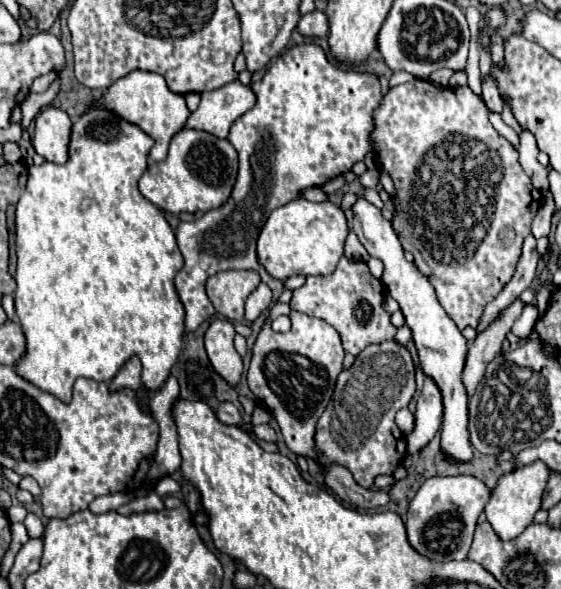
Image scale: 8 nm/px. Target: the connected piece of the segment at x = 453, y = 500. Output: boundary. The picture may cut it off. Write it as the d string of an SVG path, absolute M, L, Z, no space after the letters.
M457 476L457 478L429 478L419 488L415 498L409 504L407 512L407 538L409 544L423 556L443 562L443 560L465 560L467 550L473 540L473 532L477 526L477 518L483 512L483 506L489 500L487 486L473 476Z

